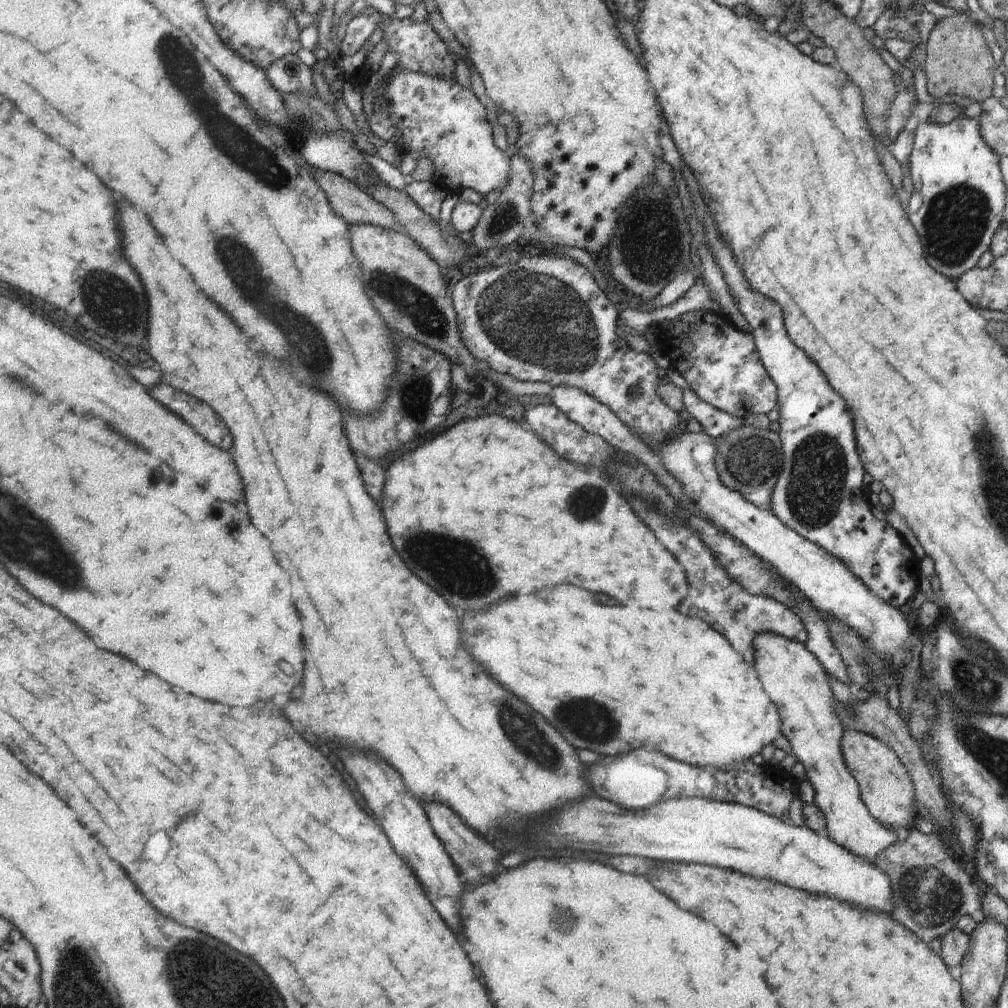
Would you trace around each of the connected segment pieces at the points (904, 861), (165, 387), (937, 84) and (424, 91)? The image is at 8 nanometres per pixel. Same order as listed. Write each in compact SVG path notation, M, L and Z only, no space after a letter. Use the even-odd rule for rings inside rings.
M911 828L901 846L887 846L873 858L873 862L891 878L891 890L895 892L899 908L891 912L891 918L919 936L927 946L935 936L943 938L951 928L955 928L961 916L971 916L975 924L985 918L985 890L981 882L971 878L973 872L963 864L963 860L951 856L949 846L943 842L939 832L921 834L917 828Z
M159 384L155 390L151 390L151 394L167 408L171 408L175 414L183 416L183 420L187 420L201 436L211 440L215 446L225 446L227 450L233 446L233 436L225 422L221 418L217 418L215 422L209 420L215 416L211 406L203 404L201 400L197 402L193 396L175 390L169 384Z
M957 12L955 16L935 22L927 38L925 62L921 68L925 72L927 92L933 96L933 100L947 102L963 98L965 102L983 102L989 94L993 94L995 60L983 30L971 12Z
M401 72L395 74L387 82L387 106L393 118L393 124L399 128L403 136L403 144L397 146L401 154L409 154L411 158L431 158L437 166L437 178L447 190L465 190L473 188L479 194L489 194L493 190L501 190L509 186L511 180L511 158L505 150L497 148L493 142L493 126L487 120L487 110L483 102L467 88L455 82L455 78L435 78L427 74Z

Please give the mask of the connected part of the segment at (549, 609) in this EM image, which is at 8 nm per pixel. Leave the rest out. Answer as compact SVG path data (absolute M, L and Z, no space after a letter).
M559 586L559 588L547 590L545 594L517 596L517 598L503 600L501 604L495 604L491 612L487 610L487 612L465 614L463 626L465 626L463 642L469 648L469 652L475 654L475 660L479 660L489 672L493 672L495 680L499 680L505 688L509 688L513 694L523 698L533 710L543 714L555 728L563 732L563 736L567 736L567 740L571 740L571 746L579 750L583 748L583 750L593 750L603 756L617 756L617 754L625 754L627 742L629 742L627 750L633 750L633 748L641 748L641 740L643 740L643 748L647 750L659 750L661 754L677 762L697 766L697 768L713 768L715 772L715 770L727 770L733 764L751 760L751 756L759 754L761 746L773 744L781 736L781 716L777 710L779 706L775 706L775 702L761 688L753 662L749 660L745 662L741 654L733 650L733 646L727 644L725 636L717 634L715 630L711 630L707 624L703 624L697 618L681 616L677 610L651 612L651 610L629 610L625 606L603 606L603 604L595 604L591 600L591 594L585 590L579 590L573 586Z

